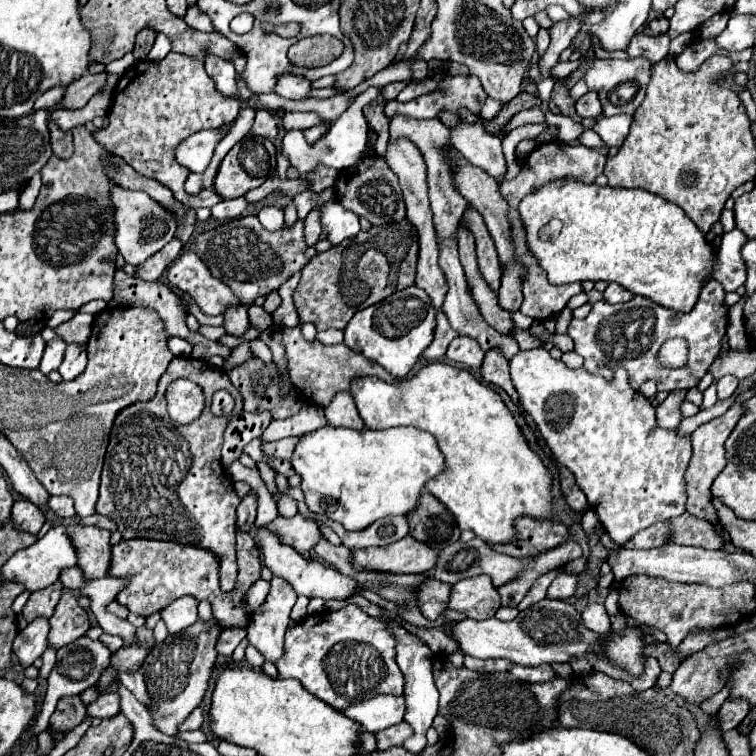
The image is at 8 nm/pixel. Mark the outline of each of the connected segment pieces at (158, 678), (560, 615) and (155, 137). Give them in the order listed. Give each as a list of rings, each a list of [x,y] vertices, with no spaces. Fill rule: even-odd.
[[[212,618],[210,624],[196,620],[190,628],[178,634],[168,634],[168,638],[150,650],[146,656],[140,672],[144,674],[148,696],[150,696],[150,706],[146,706],[152,714],[154,726],[168,734],[174,736],[178,732],[178,724],[188,718],[188,714],[198,708],[202,702],[202,696],[208,686],[208,678],[212,672],[212,666],[216,662],[216,642],[222,632],[222,626]]]
[[[544,598],[522,610],[514,620],[500,622],[496,618],[488,620],[456,620],[450,624],[450,636],[466,656],[474,658],[506,658],[512,664],[538,666],[552,662],[570,662],[572,658],[584,658],[588,644],[598,640],[598,634],[584,628],[576,608],[564,600]],[[526,620],[526,628],[524,628]]]
[[[170,52],[160,62],[140,60],[124,72],[114,88],[114,102],[108,112],[110,124],[94,132],[94,138],[110,154],[122,156],[136,172],[150,176],[174,192],[174,198],[192,208],[212,208],[222,200],[214,188],[203,189],[197,195],[184,192],[184,180],[190,172],[180,164],[174,164],[174,144],[180,144],[186,136],[220,128],[236,120],[240,102],[236,96],[224,96],[216,90],[214,80],[206,74],[202,60],[184,54]]]

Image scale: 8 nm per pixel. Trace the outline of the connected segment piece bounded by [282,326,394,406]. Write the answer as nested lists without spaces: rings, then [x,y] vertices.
[[[284,328],[282,330],[282,344],[286,350],[286,366],[292,384],[306,396],[308,402],[326,406],[334,398],[336,392],[348,392],[350,382],[356,376],[376,376],[376,378],[386,378],[388,382],[394,382],[394,378],[380,366],[358,352],[352,352],[346,344],[336,344],[336,346],[324,346],[320,342],[306,342],[300,334],[300,328]]]

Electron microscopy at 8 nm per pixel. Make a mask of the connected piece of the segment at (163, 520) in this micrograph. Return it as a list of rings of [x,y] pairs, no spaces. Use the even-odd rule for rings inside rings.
[[[190,356],[174,358],[158,382],[154,400],[144,402],[142,410],[140,404],[132,404],[118,414],[104,460],[96,512],[112,518],[124,540],[172,540],[178,544],[208,548],[220,562],[220,588],[228,592],[234,588],[238,574],[234,520],[240,498],[234,492],[232,480],[224,472],[220,460],[214,460],[220,458],[222,434],[230,420],[224,416],[218,418],[210,412],[212,394],[222,388],[234,398],[232,414],[241,414],[242,396],[230,384],[224,370],[216,370],[208,362]],[[179,378],[192,380],[204,390],[206,406],[192,424],[174,422],[166,410],[164,390],[172,380]]]

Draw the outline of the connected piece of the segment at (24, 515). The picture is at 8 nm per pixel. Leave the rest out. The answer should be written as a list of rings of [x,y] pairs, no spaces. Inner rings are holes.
[[[16,500],[12,506],[12,524],[16,530],[28,532],[28,534],[38,534],[42,524],[44,524],[44,516],[42,512],[38,512],[38,508],[34,508],[34,504],[30,504],[28,500]]]

